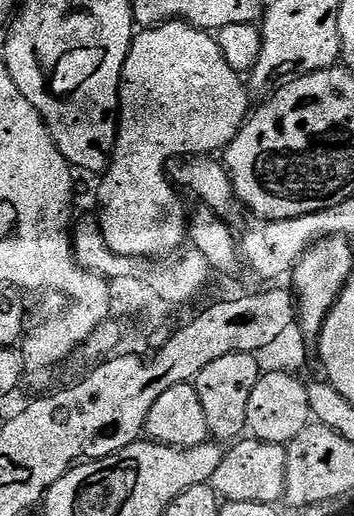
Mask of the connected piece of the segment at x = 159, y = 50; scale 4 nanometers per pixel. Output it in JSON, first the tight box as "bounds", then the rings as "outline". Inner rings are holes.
{"bounds":[98,21,252,256],"outline":[[[167,21],[139,30],[126,58],[122,78],[124,86],[120,92],[121,111],[117,116],[118,136],[114,142],[112,162],[101,176],[102,184],[98,187],[102,233],[108,249],[116,254],[165,256],[179,250],[187,242],[188,223],[166,204],[162,196],[162,186],[168,183],[164,168],[169,160],[183,153],[190,157],[206,157],[229,147],[251,114],[252,102],[242,85],[243,76],[234,71],[228,61],[224,61],[217,38],[211,32],[191,27],[185,21]]]}

